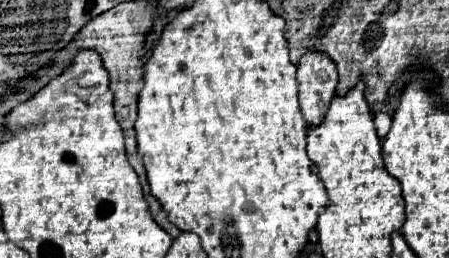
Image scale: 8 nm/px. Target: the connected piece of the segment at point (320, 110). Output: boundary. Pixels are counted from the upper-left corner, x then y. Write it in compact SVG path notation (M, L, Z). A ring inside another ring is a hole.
M305 54L297 66L299 106L309 126L319 126L335 96L337 70L323 54Z

